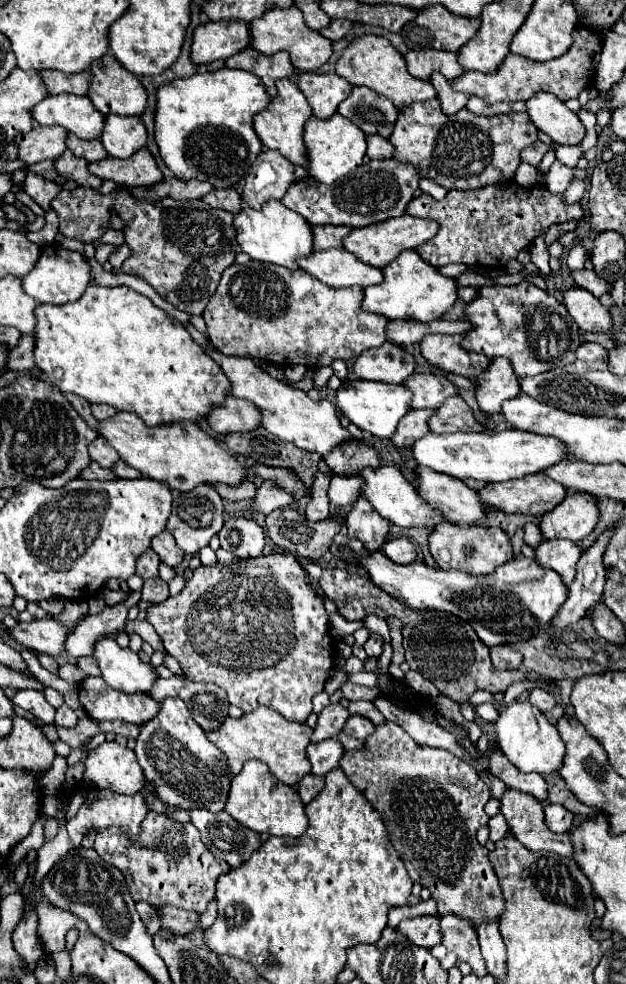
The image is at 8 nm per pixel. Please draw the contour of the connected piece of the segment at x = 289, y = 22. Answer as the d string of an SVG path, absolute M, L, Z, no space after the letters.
M288 7L288 9L272 9L266 11L260 19L254 19L250 23L250 37L252 47L258 49L264 55L274 55L278 51L288 51L292 57L292 63L298 71L318 71L332 55L332 41L328 41L322 33L308 29L308 25L302 19L300 9Z

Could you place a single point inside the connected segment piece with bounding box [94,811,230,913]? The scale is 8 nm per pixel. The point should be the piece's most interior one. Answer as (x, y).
(170, 866)

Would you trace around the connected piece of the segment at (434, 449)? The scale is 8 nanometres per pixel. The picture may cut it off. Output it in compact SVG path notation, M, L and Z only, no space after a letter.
M520 429L498 433L452 433L452 435L428 433L412 445L412 453L418 465L430 467L456 479L474 477L486 483L500 483L530 473L540 473L564 459L572 459L568 455L568 449L562 449L556 437L540 437L536 433L524 433Z

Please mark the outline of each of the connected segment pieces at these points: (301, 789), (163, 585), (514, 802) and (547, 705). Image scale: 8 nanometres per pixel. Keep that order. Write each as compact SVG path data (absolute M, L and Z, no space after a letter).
M304 775L298 783L298 793L302 797L302 803L310 803L324 787L324 777L316 777L316 775Z
M152 577L144 581L142 587L142 601L148 603L162 603L168 597L168 583L162 581L160 577Z
M506 789L500 799L500 813L506 817L514 837L532 851L554 851L572 857L570 835L554 835L544 825L544 805L530 793Z
M532 689L532 691L528 691L528 701L534 705L534 707L538 707L540 711L548 711L548 709L552 709L554 705L556 705L556 699L554 699L554 695L552 693L548 693L546 689Z

